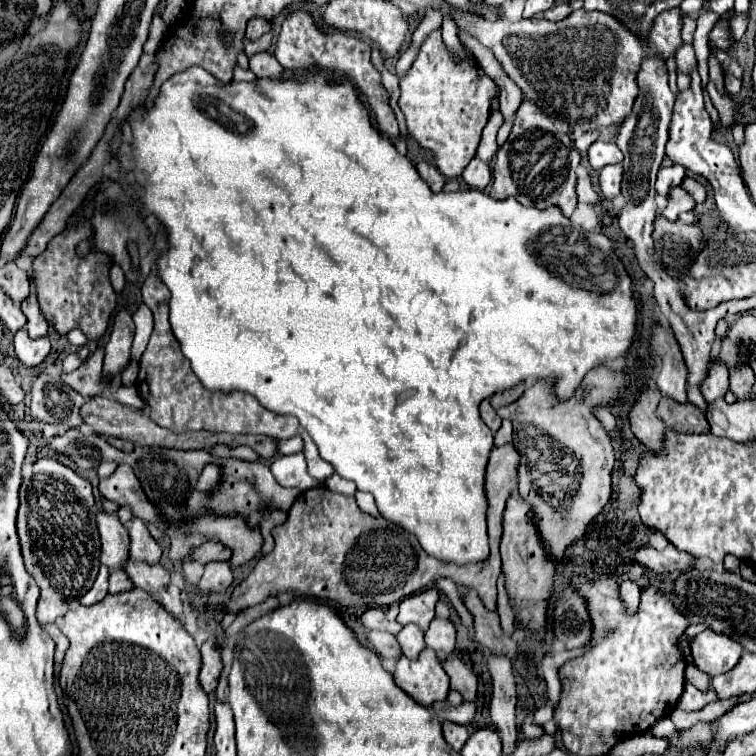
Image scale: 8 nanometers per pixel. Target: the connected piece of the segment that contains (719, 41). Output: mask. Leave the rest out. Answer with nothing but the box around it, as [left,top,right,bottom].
[709,17,735,53]

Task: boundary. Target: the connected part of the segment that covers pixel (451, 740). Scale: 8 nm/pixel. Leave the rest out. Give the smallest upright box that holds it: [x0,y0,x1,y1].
[443,723,469,751]

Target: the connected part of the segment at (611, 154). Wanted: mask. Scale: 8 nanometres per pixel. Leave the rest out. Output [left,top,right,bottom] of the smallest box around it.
[589,139,623,171]

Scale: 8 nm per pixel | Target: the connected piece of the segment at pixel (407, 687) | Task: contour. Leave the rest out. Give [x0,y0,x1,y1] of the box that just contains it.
[393,647,449,707]

